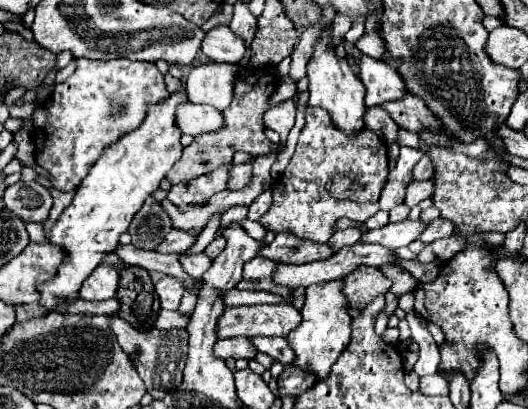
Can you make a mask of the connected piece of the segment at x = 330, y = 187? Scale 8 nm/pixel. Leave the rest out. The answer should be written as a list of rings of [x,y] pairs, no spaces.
[[[307,107],[305,127],[299,143],[285,169],[275,181],[273,205],[261,217],[269,231],[291,231],[301,239],[327,243],[333,223],[339,217],[365,223],[379,211],[379,195],[387,183],[387,145],[371,129],[345,133],[331,121],[329,113],[319,107]]]

